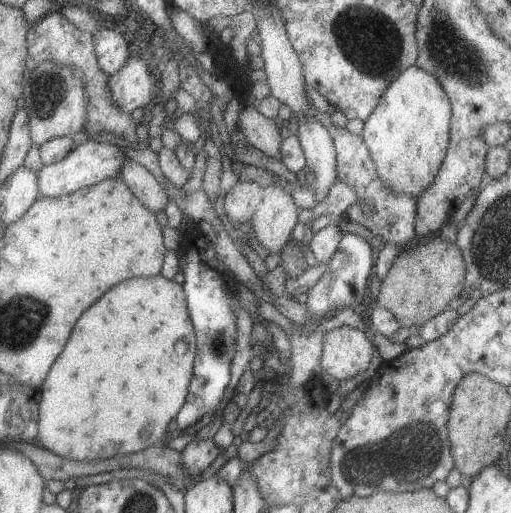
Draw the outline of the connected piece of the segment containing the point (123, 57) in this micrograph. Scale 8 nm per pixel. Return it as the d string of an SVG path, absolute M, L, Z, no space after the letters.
M108 25L94 33L94 46L99 68L110 76L119 72L129 60L129 48L121 34Z

